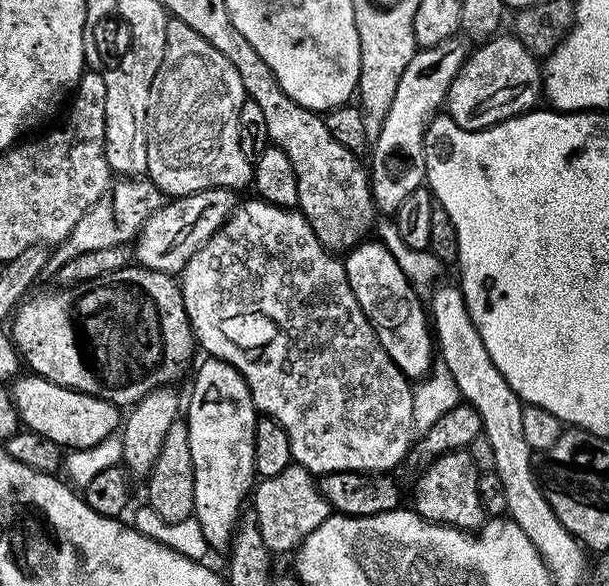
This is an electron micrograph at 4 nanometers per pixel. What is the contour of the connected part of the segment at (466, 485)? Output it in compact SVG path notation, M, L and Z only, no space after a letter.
M466 450L438 456L417 473L418 481L414 484L413 511L434 524L445 524L448 528L463 530L481 528L488 517L484 506L480 506L479 475L476 464Z

